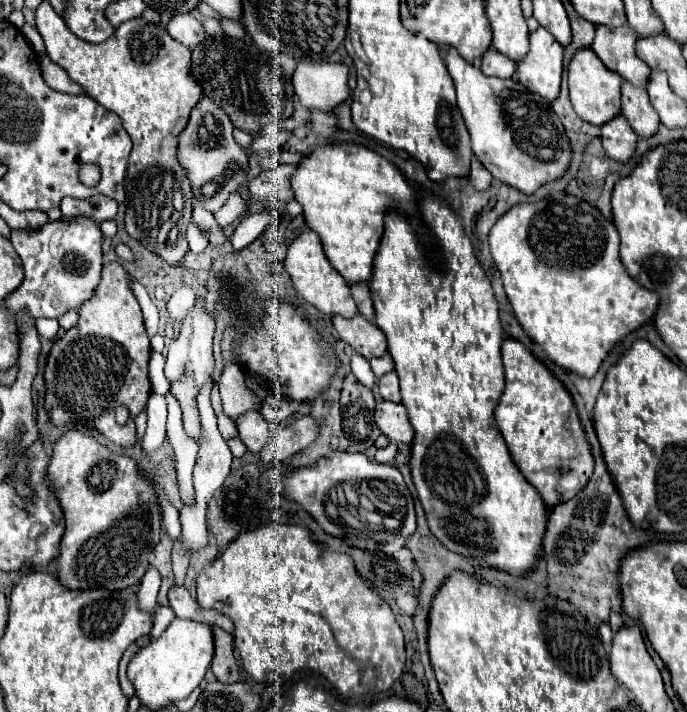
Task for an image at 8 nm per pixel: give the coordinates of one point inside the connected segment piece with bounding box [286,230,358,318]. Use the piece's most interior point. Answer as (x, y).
(317, 282)

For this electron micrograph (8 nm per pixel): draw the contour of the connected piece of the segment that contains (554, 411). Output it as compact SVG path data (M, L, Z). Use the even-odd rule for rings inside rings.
M506 338L502 342L502 360L506 368L506 390L496 406L496 424L506 440L508 452L522 476L540 492L550 508L568 502L586 486L594 468L590 444L584 436L574 400L562 382L518 340ZM570 472L574 472L574 484L568 484L568 480L562 482L562 474Z

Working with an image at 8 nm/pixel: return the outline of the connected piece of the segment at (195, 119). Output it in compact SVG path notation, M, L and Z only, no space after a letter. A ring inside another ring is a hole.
M204 96L192 110L192 118L186 126L186 130L180 134L180 148L178 148L178 160L186 168L192 188L196 192L196 202L202 202L202 206L210 212L216 212L232 192L240 188L240 184L246 180L246 150L236 144L234 140L234 124L228 120L226 112L208 100ZM208 182L220 182L218 190L212 196L202 194L202 186Z

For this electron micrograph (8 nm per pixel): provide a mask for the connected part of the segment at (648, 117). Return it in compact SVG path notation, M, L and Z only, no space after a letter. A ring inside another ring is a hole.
M628 82L622 84L622 116L630 122L638 138L648 138L658 132L660 118L648 100L646 88L638 88Z

